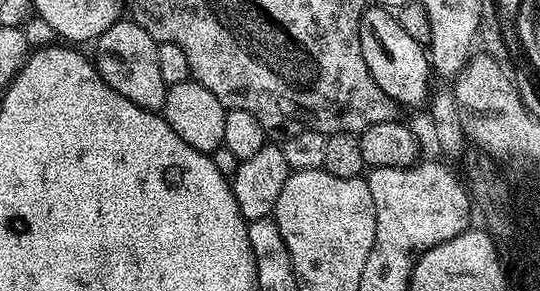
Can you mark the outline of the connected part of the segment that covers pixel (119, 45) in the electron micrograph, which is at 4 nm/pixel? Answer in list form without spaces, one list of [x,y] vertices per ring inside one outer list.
[[[121,17],[106,33],[102,33],[94,41],[96,55],[94,62],[96,71],[114,89],[114,93],[122,93],[126,101],[138,105],[147,111],[163,112],[168,86],[162,81],[162,73],[158,69],[158,44],[142,25],[132,22],[131,18]]]

